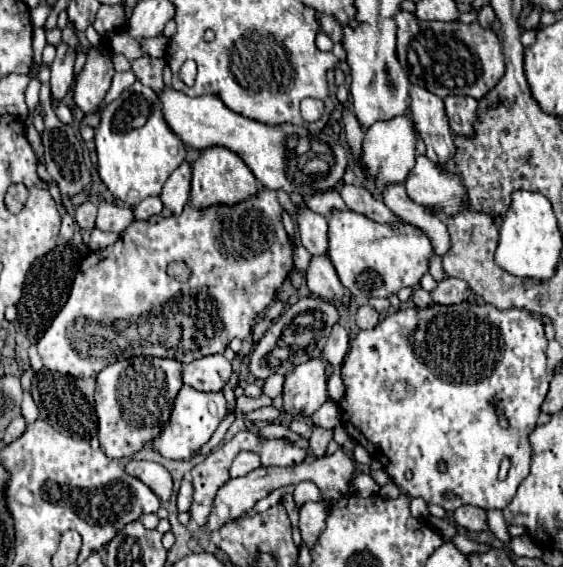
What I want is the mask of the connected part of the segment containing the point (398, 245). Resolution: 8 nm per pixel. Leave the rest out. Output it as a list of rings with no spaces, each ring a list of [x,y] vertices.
[[[349,208],[331,210],[327,222],[329,222],[327,254],[337,270],[341,284],[355,298],[371,298],[371,296],[389,298],[391,294],[397,294],[403,286],[419,284],[421,276],[427,272],[433,246],[423,230],[409,226],[405,222],[379,224]]]

